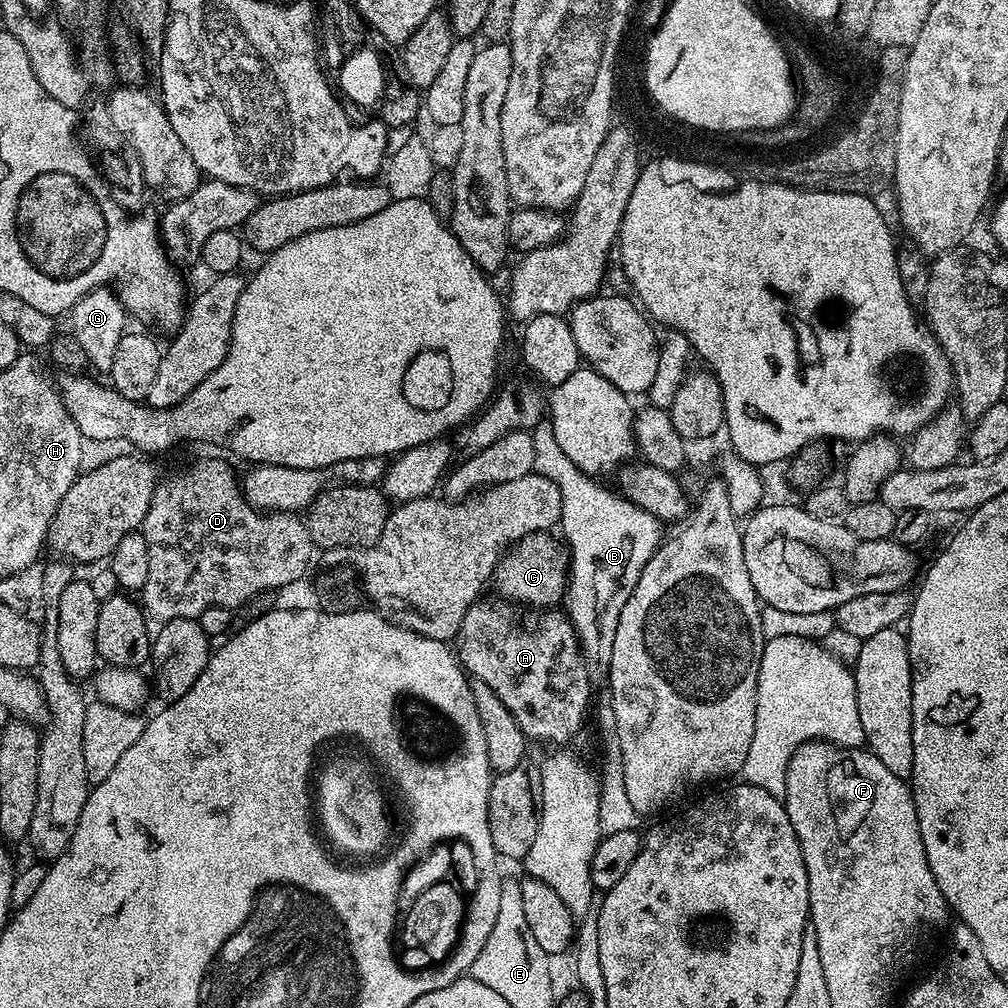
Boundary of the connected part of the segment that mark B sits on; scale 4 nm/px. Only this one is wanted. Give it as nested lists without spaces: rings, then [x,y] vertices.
[[[541,422],[531,429],[534,442],[534,466],[539,476],[550,478],[562,494],[562,514],[559,531],[568,535],[566,547],[570,553],[568,587],[562,601],[563,611],[574,626],[580,640],[580,650],[588,663],[588,675],[604,678],[608,674],[608,663],[614,654],[614,634],[618,630],[618,618],[626,598],[634,594],[638,578],[646,562],[656,553],[662,543],[661,521],[654,514],[643,512],[638,506],[615,491],[603,488],[603,483],[580,472],[558,446],[554,438],[554,426]]]

